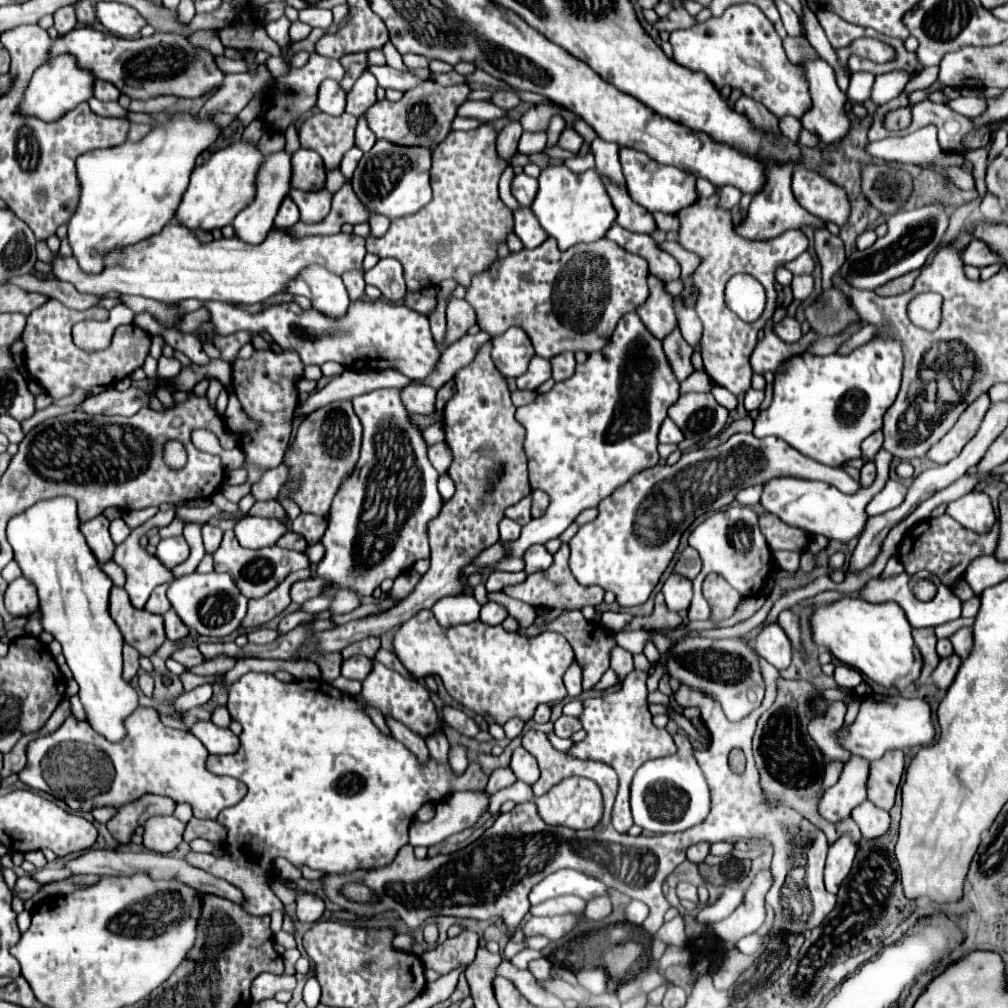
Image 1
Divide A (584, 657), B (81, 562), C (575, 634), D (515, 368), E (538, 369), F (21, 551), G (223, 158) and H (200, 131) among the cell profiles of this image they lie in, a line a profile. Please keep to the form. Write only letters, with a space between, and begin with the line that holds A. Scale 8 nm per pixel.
A C
B F
D
E
G
H

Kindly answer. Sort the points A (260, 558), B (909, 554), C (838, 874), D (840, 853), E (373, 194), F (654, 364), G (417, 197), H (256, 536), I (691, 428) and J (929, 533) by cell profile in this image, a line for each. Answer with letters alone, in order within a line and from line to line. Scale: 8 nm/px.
A
B J
C D
E G
F
H
I

